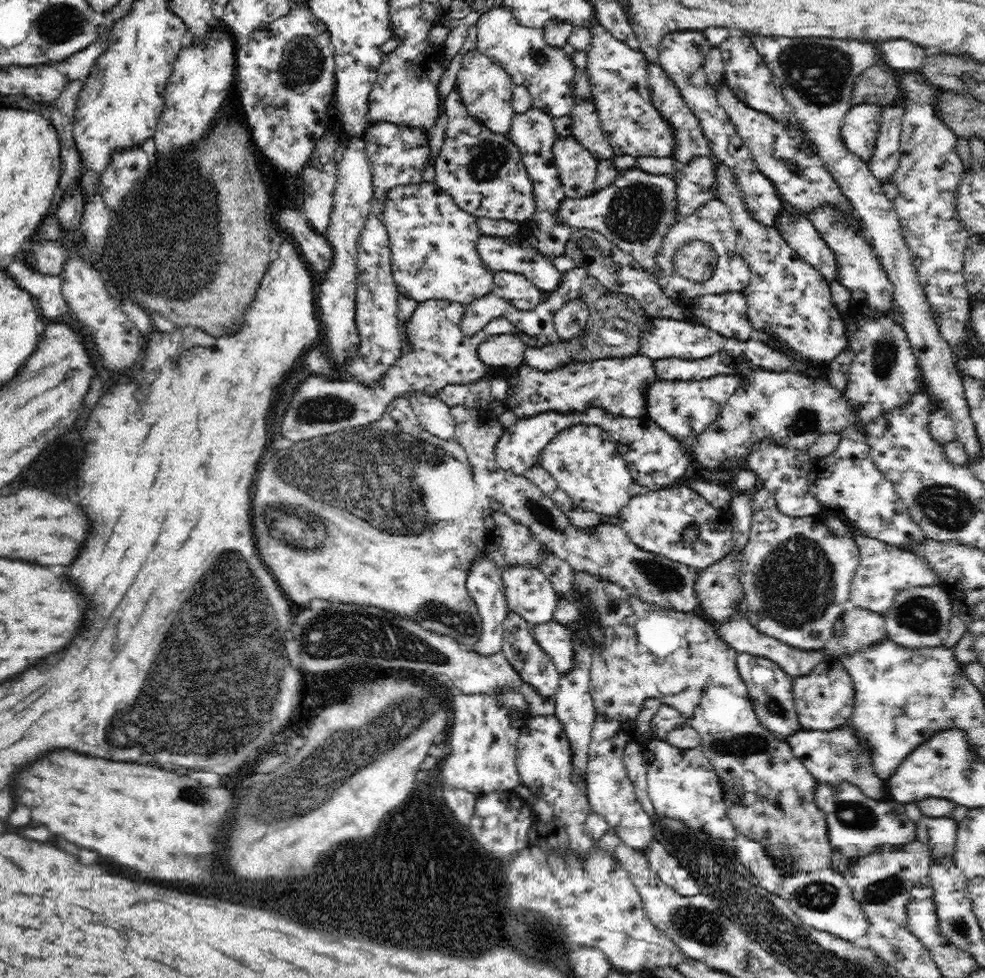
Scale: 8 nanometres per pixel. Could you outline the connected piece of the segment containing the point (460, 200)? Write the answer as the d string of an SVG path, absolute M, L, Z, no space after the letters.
M458 86L444 100L444 114L447 116L447 125L442 148L435 158L435 180L434 182L448 191L456 204L477 218L486 217L494 220L508 220L521 224L532 218L533 206L533 184L522 162L521 152L516 144L506 134L498 134L482 125L477 118L468 113L467 106L460 97Z

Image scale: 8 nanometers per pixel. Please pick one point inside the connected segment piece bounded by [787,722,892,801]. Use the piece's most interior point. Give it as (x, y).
(838, 756)

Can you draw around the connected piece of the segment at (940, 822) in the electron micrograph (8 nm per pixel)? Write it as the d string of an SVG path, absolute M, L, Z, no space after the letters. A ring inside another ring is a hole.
M923 815L918 821L918 834L920 836L930 836L933 841L928 845L932 859L942 859L953 854L955 840L957 838L958 824L952 817L929 817Z

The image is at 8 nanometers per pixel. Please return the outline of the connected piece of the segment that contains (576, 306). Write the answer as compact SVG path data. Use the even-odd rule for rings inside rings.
M583 298L567 302L554 316L554 327L560 340L568 341L577 336L588 325L590 316Z

